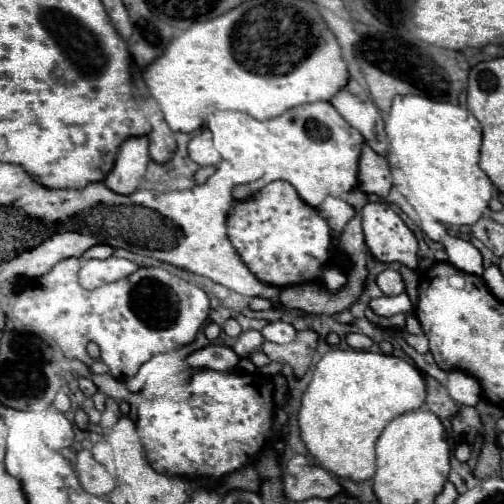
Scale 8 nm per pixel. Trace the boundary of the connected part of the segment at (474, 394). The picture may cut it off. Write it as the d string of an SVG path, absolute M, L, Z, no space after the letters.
M453 370L447 374L447 390L451 394L451 398L463 406L475 406L481 398L481 388L477 384L477 380L461 370Z

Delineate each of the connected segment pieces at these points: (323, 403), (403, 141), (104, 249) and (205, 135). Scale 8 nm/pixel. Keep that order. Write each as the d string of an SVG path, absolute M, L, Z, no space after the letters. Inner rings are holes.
M333 348L315 366L313 378L303 394L299 408L301 440L315 460L331 474L339 478L351 478L355 482L369 480L375 474L375 440L381 430L399 414L413 412L425 402L425 380L419 370L391 354L361 352L348 348Z
M395 96L393 98L393 106L391 106L391 112L385 120L385 134L387 134L387 140L389 140L389 164L391 164L391 174L393 174L393 186L399 188L401 194L417 200L421 204L423 210L427 210L435 220L443 222L443 224L475 224L489 208L489 200L493 198L493 184L491 180L487 178L487 174L479 168L479 148L481 148L481 124L479 120L465 108L461 106L455 106L455 104L449 104L449 102L433 102L433 100L427 100L427 98L421 98L421 96Z
M97 244L97 246L91 246L89 252L83 254L83 260L89 260L89 258L109 258L113 256L115 248L109 248L107 244Z
M201 130L191 142L189 142L189 156L199 166L217 166L221 162L221 156L213 148L213 136L209 130Z

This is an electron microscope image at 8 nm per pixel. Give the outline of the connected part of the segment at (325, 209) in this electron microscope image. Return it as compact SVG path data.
M331 196L325 198L321 202L321 206L317 206L317 210L331 224L331 230L335 234L335 244L337 244L337 236L341 234L341 228L345 226L347 220L351 220L355 216L355 210L345 202L337 204L337 198L331 198Z

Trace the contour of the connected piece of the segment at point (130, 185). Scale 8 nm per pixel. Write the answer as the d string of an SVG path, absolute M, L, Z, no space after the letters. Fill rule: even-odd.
M141 136L141 138L125 140L117 152L113 170L105 178L105 186L123 196L133 194L139 188L147 164L149 164L147 138Z

